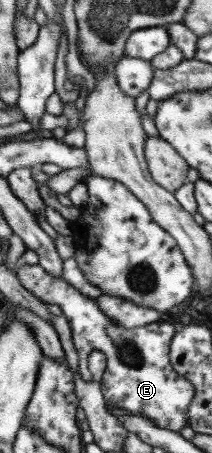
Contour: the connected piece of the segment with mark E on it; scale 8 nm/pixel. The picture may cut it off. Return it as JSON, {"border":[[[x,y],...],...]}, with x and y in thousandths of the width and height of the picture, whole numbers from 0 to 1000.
{"border":[[[90,581],[75,609],[99,629],[203,669],[278,673],[292,693],[325,711],[340,753],[373,784],[377,837],[434,845],[429,821],[410,812],[410,792],[429,775],[476,775],[500,784],[500,812],[467,854],[500,894],[533,894],[571,907],[712,925],[741,943],[844,956],[892,925],[892,894],[920,872],[901,841],[844,828],[797,797],[797,762],[825,740],[825,717],[788,702],[675,720],[590,724],[542,715],[467,680],[458,658],[420,658],[354,631],[311,625],[288,611],[212,598],[193,585]]]}

